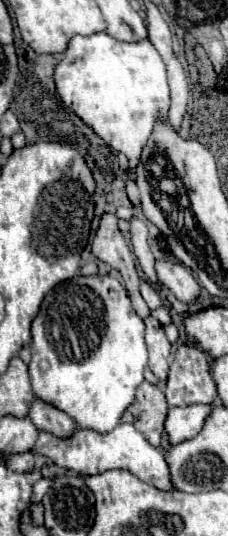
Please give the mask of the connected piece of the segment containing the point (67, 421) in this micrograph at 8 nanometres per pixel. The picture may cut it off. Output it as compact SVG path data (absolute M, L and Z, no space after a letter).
M34 399L28 417L36 425L36 429L40 429L44 433L52 433L54 437L60 437L60 439L72 437L72 433L76 429L74 421L66 413L54 409L48 403L42 403L40 399Z

